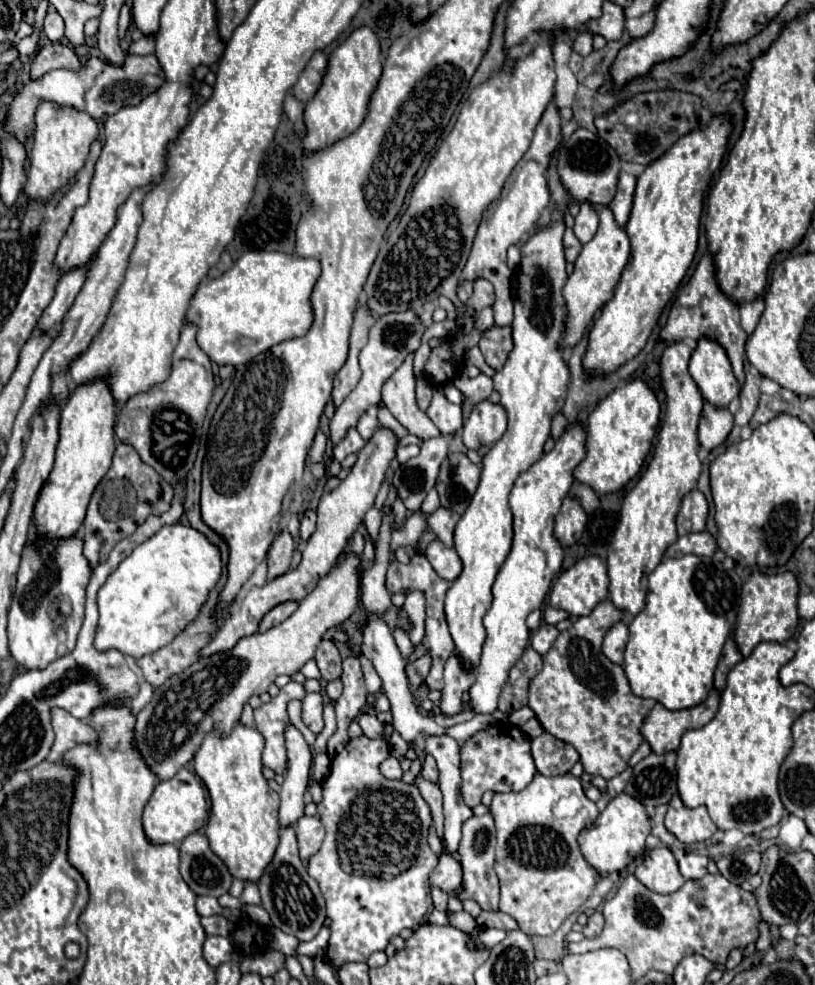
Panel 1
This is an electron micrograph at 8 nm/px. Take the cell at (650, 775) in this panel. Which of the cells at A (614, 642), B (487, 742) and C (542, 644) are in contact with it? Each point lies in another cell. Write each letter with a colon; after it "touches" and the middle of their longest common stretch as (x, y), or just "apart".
A: apart
B: apart
C: apart

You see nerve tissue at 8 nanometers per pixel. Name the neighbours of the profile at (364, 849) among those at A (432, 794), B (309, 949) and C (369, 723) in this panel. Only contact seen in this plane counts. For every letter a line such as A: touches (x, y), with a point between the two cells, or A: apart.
A: touches (424, 800)
B: touches (328, 939)
C: touches (377, 736)

